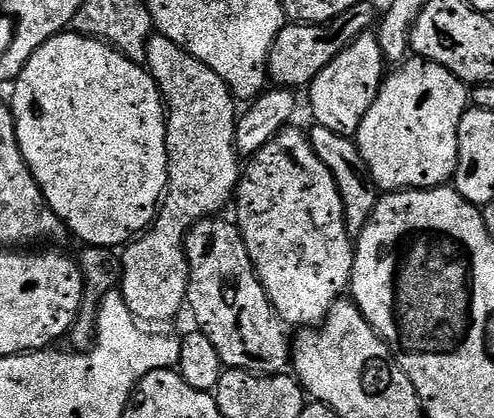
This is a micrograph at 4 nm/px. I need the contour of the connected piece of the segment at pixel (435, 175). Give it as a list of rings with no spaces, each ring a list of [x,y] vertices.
[[[410,57],[404,65],[394,70],[397,71],[382,81],[381,90],[359,124],[355,135],[357,150],[361,153],[361,161],[365,163],[372,185],[378,191],[431,190],[448,183],[457,167],[457,133],[461,118],[470,105],[470,91],[466,83],[447,72],[447,68],[425,58]]]

